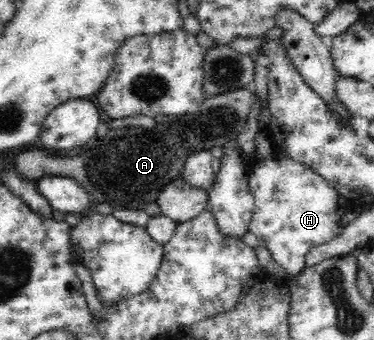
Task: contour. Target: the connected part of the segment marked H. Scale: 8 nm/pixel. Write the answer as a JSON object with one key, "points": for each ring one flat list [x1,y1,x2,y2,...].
{"points":[[274,149,272,153,267,155,265,158,254,164,253,170,249,175,249,189,254,198,254,211,250,218,248,230,255,234,259,244,263,247,267,247,273,259,277,261,286,272,289,274,289,279,296,278,305,268,305,255,309,252,311,247,317,246,318,244,331,240,335,235,338,235,342,231,342,227,339,225,339,220,343,218,346,210,351,206,351,200,341,196,327,181,325,181,319,174,314,172,310,166,293,160,285,151]]}

